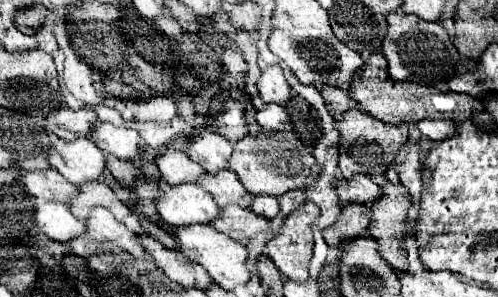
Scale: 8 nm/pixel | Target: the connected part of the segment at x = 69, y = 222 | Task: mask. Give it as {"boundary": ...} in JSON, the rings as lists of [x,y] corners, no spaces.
{"boundary":[[[43,202],[43,204],[37,204],[35,206],[35,222],[37,222],[37,226],[41,228],[43,234],[47,234],[51,240],[57,240],[57,242],[69,242],[75,234],[83,232],[83,222],[77,220],[67,210],[67,204],[63,204],[63,202]]]}

